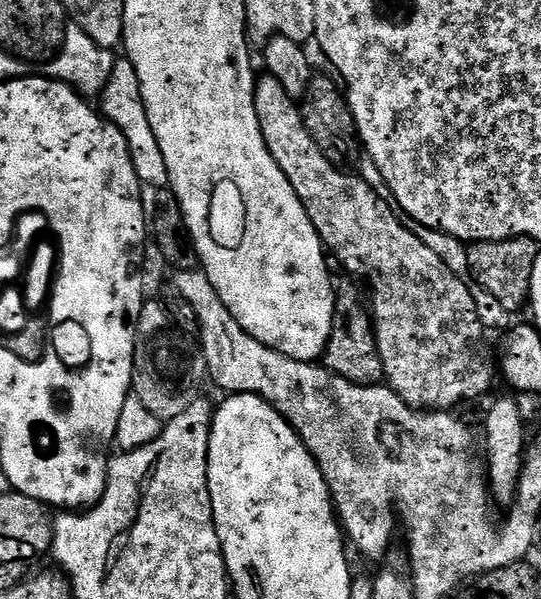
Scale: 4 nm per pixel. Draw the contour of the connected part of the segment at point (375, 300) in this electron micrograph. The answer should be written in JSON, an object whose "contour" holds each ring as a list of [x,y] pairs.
{"contour":[[[263,73],[254,84],[254,103],[264,144],[272,160],[280,164],[280,172],[288,176],[288,184],[292,184],[292,192],[296,192],[300,204],[304,204],[304,212],[308,212],[308,220],[312,220],[316,232],[322,237],[323,247],[332,255],[333,261],[335,258],[348,273],[355,274],[350,276],[359,283],[366,282],[370,289],[368,313],[382,361],[385,385],[394,390],[404,404],[427,412],[450,412],[455,409],[453,406],[488,393],[490,381],[494,378],[490,371],[492,354],[486,351],[486,342],[482,339],[484,327],[478,319],[476,300],[472,300],[470,286],[457,278],[452,268],[448,268],[448,264],[444,264],[444,260],[440,260],[428,244],[421,242],[409,225],[402,226],[403,219],[393,209],[390,211],[382,206],[383,199],[361,176],[357,173],[345,174],[342,171],[345,169],[327,158],[316,140],[312,140],[302,119],[299,103],[284,92],[280,80]]]}

